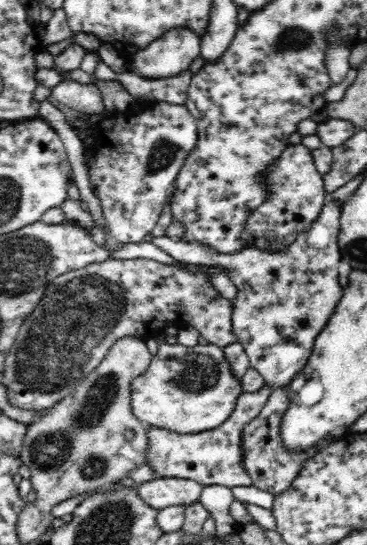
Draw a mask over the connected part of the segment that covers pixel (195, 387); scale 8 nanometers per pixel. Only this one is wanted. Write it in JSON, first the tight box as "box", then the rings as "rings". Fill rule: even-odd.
{"box":[132,334,244,435],"rings":[[[164,334],[156,339],[158,344],[156,355],[153,356],[146,372],[134,378],[132,382],[132,411],[136,419],[182,435],[210,430],[228,420],[236,408],[238,398],[244,394],[244,384],[234,377],[221,347],[212,343],[192,347],[179,343],[168,344],[164,341]]]}

